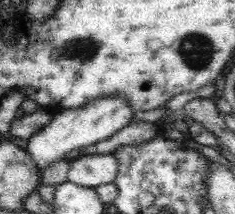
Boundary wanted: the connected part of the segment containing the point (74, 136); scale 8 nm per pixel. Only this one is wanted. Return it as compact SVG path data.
M99 98L84 108L56 110L52 118L41 129L37 130L29 140L21 142L27 155L31 156L35 169L43 173L51 163L65 160L69 153L89 149L106 141L130 124L132 113L129 104L121 98Z

